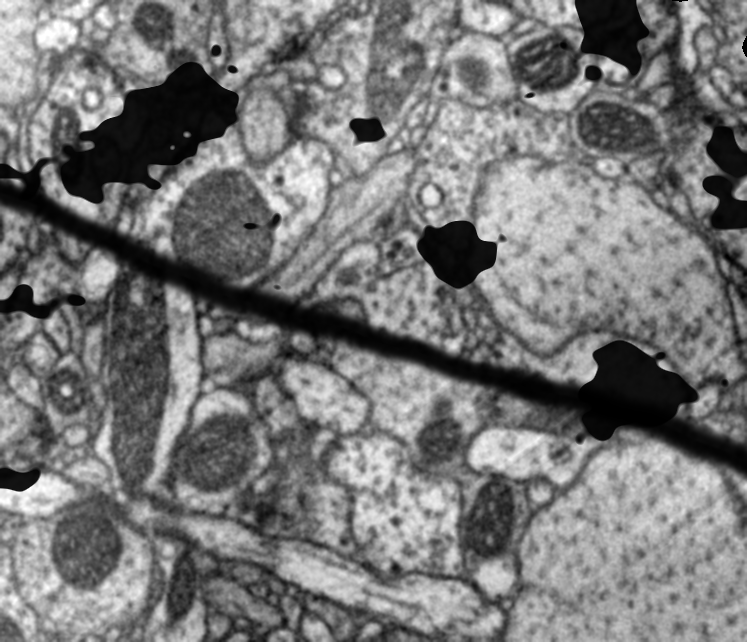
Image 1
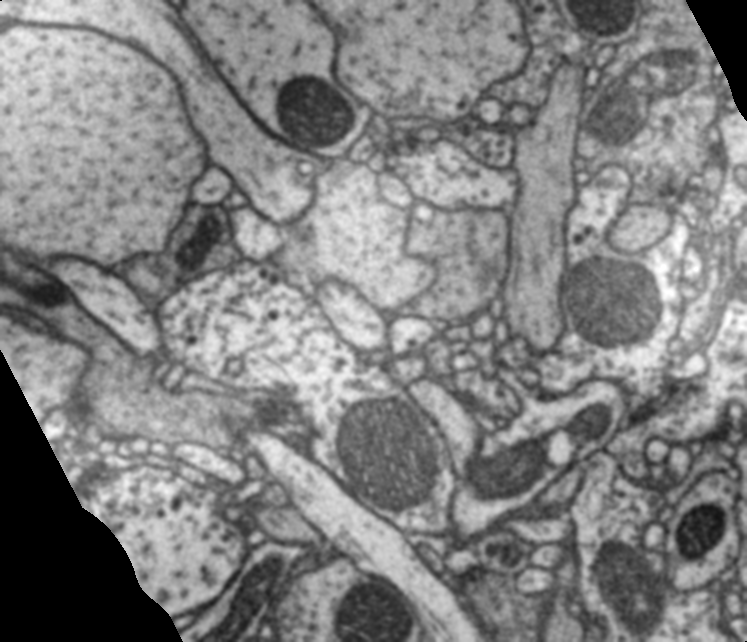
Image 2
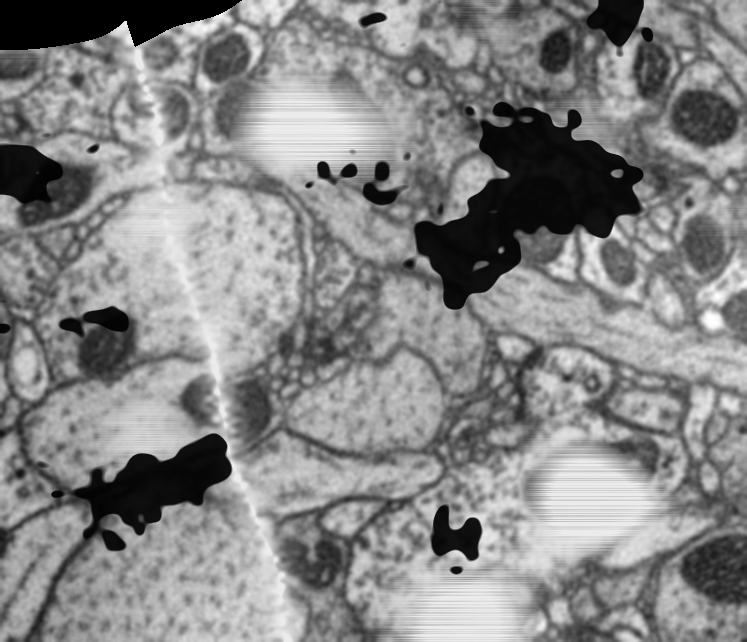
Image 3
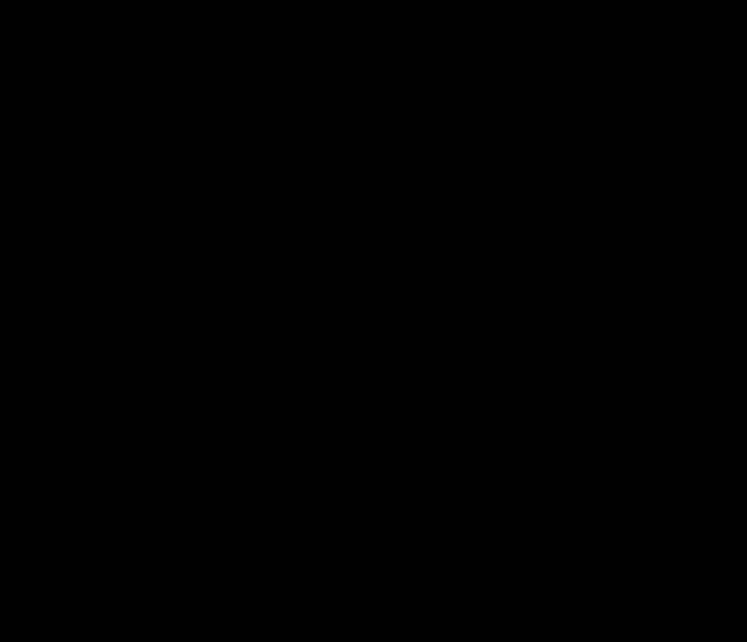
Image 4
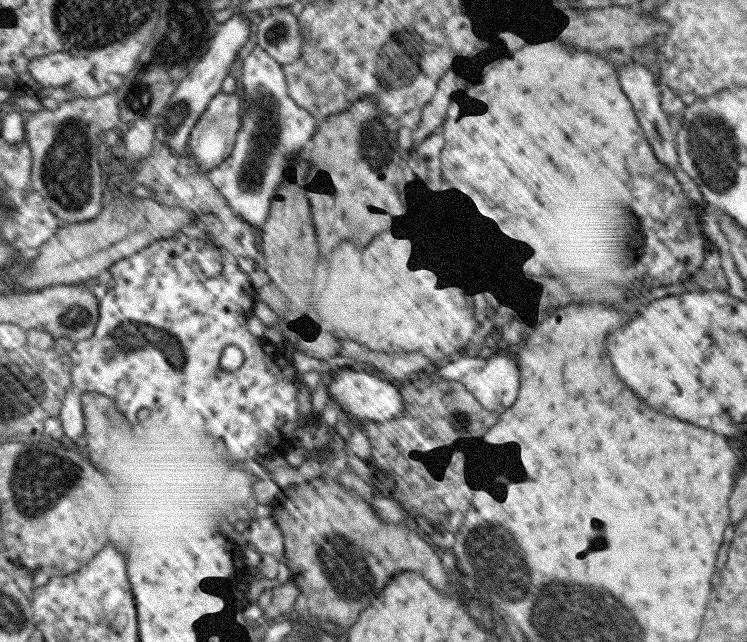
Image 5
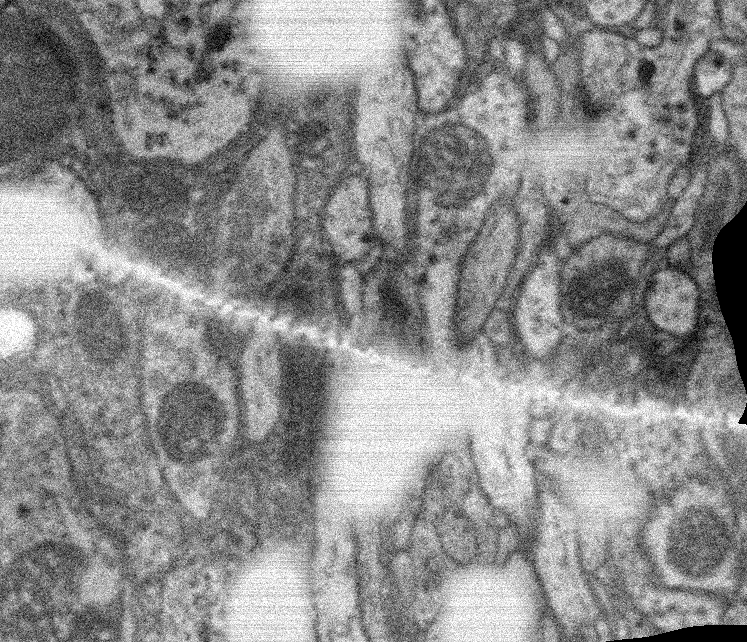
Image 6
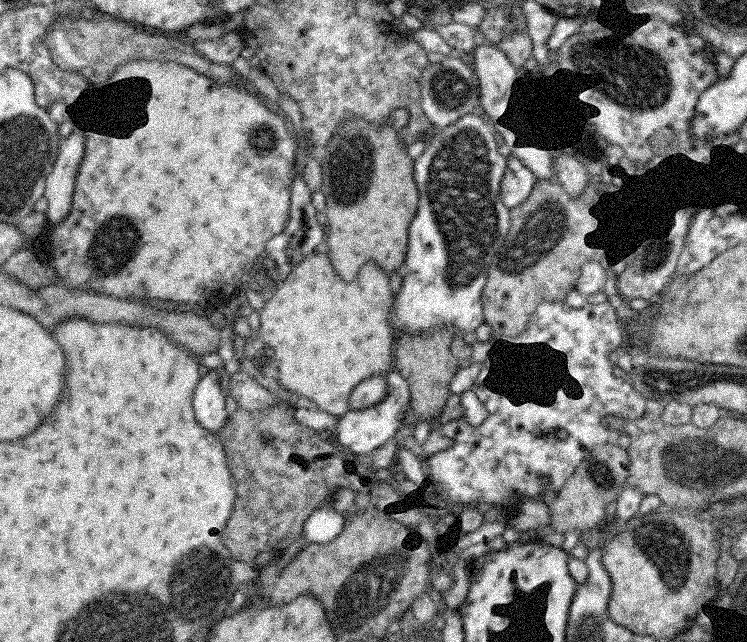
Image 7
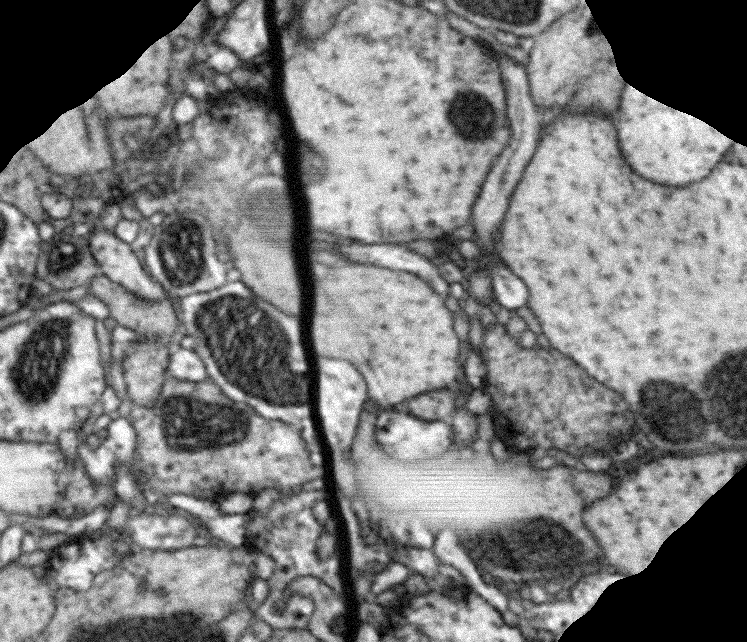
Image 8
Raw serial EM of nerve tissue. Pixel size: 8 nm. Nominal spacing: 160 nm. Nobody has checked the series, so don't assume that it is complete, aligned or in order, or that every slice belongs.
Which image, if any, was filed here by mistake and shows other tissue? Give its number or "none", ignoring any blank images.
6

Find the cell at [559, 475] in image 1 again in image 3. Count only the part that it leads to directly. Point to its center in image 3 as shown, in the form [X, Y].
[344, 520]

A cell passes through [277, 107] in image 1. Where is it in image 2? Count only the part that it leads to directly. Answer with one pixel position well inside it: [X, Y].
[637, 229]

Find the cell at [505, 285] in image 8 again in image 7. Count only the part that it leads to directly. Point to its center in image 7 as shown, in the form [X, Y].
[210, 403]

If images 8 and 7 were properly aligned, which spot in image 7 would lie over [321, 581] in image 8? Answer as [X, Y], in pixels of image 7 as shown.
[580, 418]

